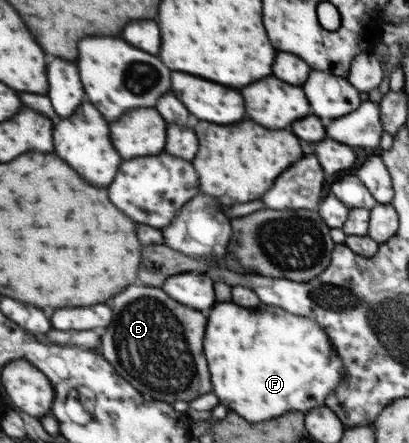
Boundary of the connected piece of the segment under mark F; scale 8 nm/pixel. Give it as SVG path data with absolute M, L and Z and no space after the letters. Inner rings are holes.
M218 303L218 309L214 309L214 313L210 313L210 329L206 329L206 357L210 357L210 373L214 373L214 393L222 405L230 407L232 411L242 413L242 417L246 417L246 421L254 421L254 423L272 420L272 417L284 415L286 411L294 411L294 409L296 411L308 411L308 409L314 409L318 405L324 407L326 406L324 397L328 397L328 393L332 393L334 387L338 387L341 381L345 380L344 365L342 365L337 351L334 351L332 343L328 333L309 317L292 315L292 313L286 313L284 309L270 307L264 303L260 303L258 307L238 307L234 303Z

